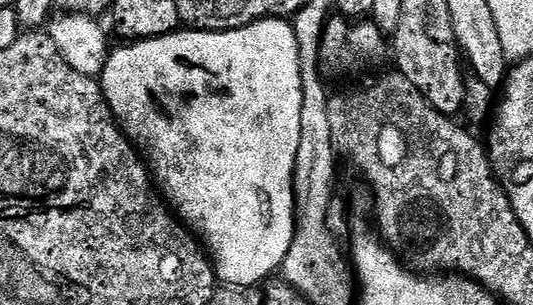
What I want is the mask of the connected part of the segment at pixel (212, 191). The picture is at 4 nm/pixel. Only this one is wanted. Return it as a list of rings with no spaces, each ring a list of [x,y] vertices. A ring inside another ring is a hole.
[[[263,19],[247,23],[241,29],[226,29],[223,33],[212,33],[193,27],[186,27],[181,31],[175,31],[163,37],[138,39],[133,43],[126,43],[123,49],[115,48],[111,52],[110,58],[106,60],[100,84],[102,93],[106,96],[106,102],[109,103],[110,110],[114,112],[115,121],[122,126],[122,132],[144,154],[161,196],[169,202],[173,212],[204,242],[209,256],[214,260],[215,274],[228,285],[261,286],[264,281],[264,276],[262,277],[262,241],[258,237],[254,237],[250,241],[250,225],[246,222],[250,217],[249,209],[260,208],[262,196],[266,192],[275,193],[278,196],[277,256],[279,258],[284,258],[288,255],[288,251],[292,247],[292,239],[296,228],[294,164],[298,158],[300,135],[302,134],[301,115],[304,95],[302,94],[300,51],[298,50],[297,35],[294,33],[293,24],[286,19]],[[218,212],[222,212],[222,222],[219,225],[214,222],[214,213]]]

